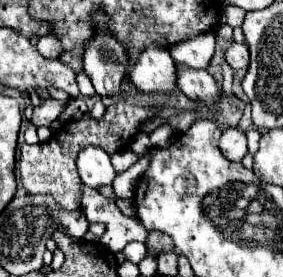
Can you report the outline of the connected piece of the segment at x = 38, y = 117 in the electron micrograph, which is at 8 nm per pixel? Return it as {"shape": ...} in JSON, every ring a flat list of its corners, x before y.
{"shape":[[50,100,50,102,42,102,38,108,34,108,34,114,32,114,32,124,34,126,50,126,60,114,62,114,64,106,56,100]]}

